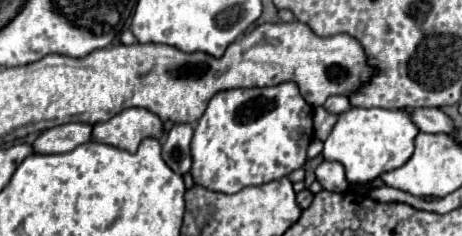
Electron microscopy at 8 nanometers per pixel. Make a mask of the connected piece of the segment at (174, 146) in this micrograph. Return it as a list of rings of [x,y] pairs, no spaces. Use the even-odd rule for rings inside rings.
[[[176,124],[162,144],[162,158],[176,174],[188,174],[192,168],[190,156],[190,140],[192,140],[192,126],[190,124]]]

